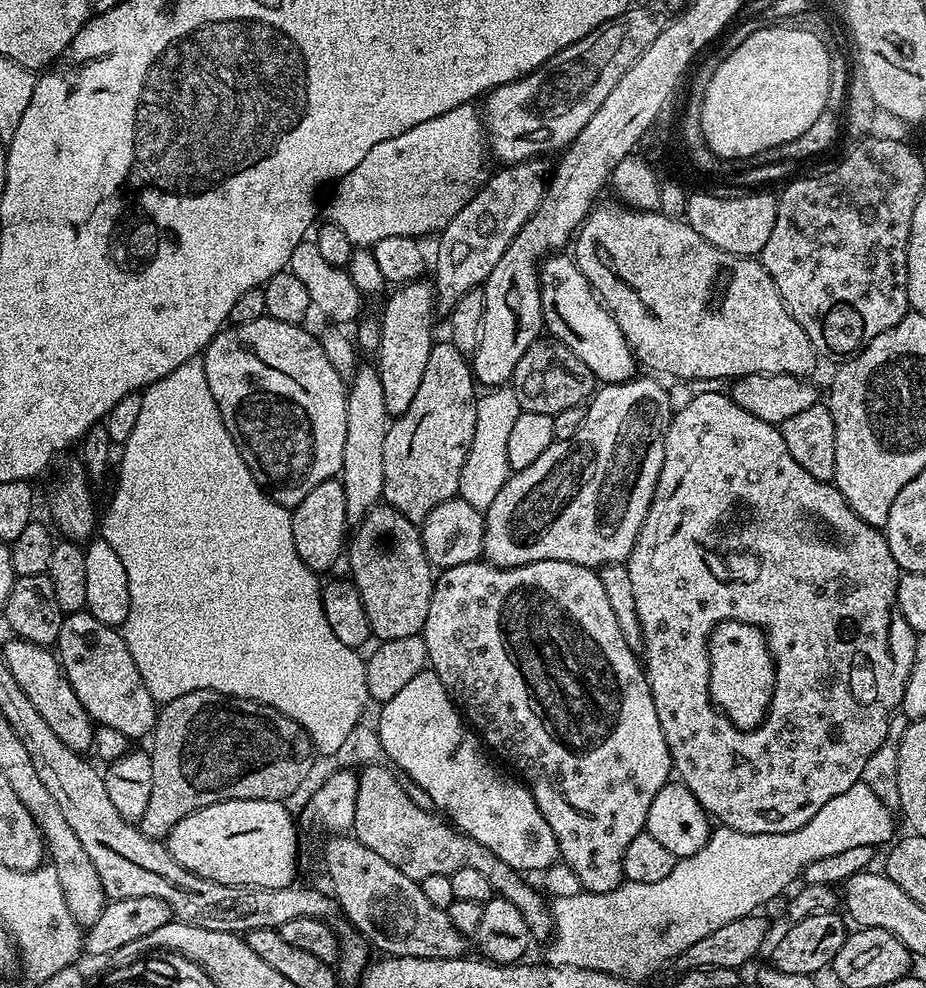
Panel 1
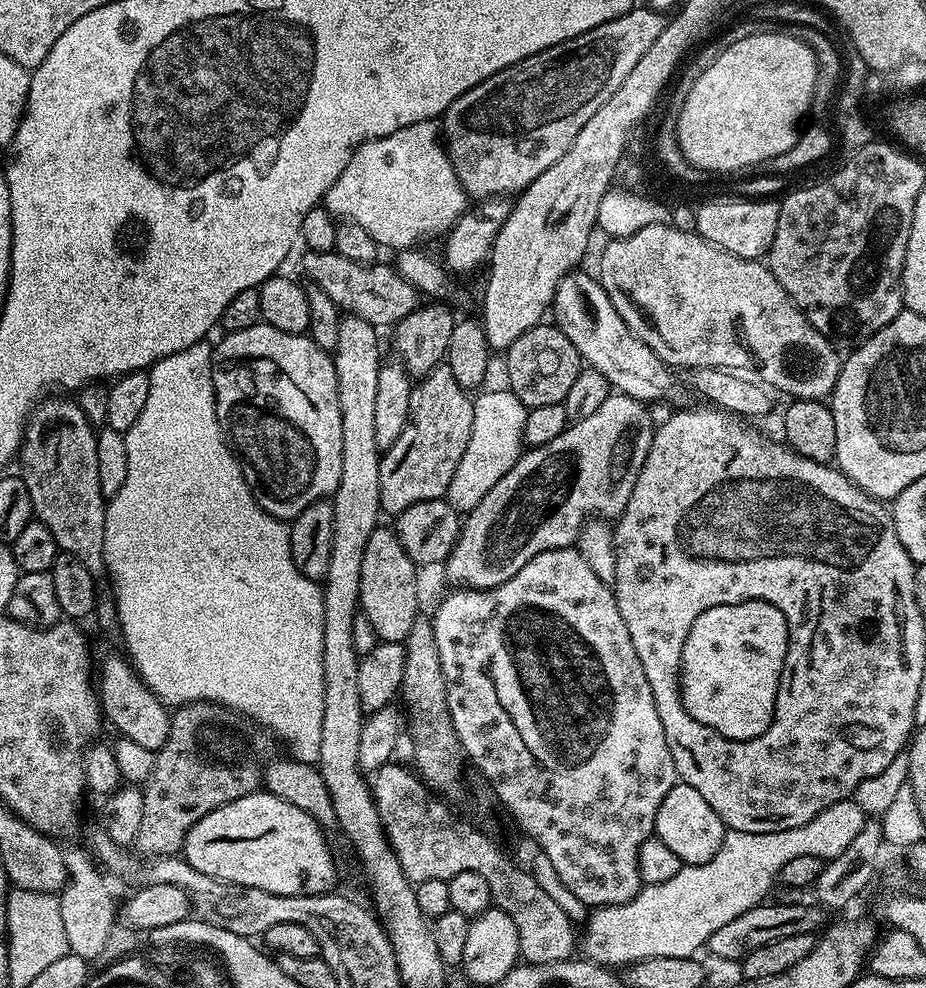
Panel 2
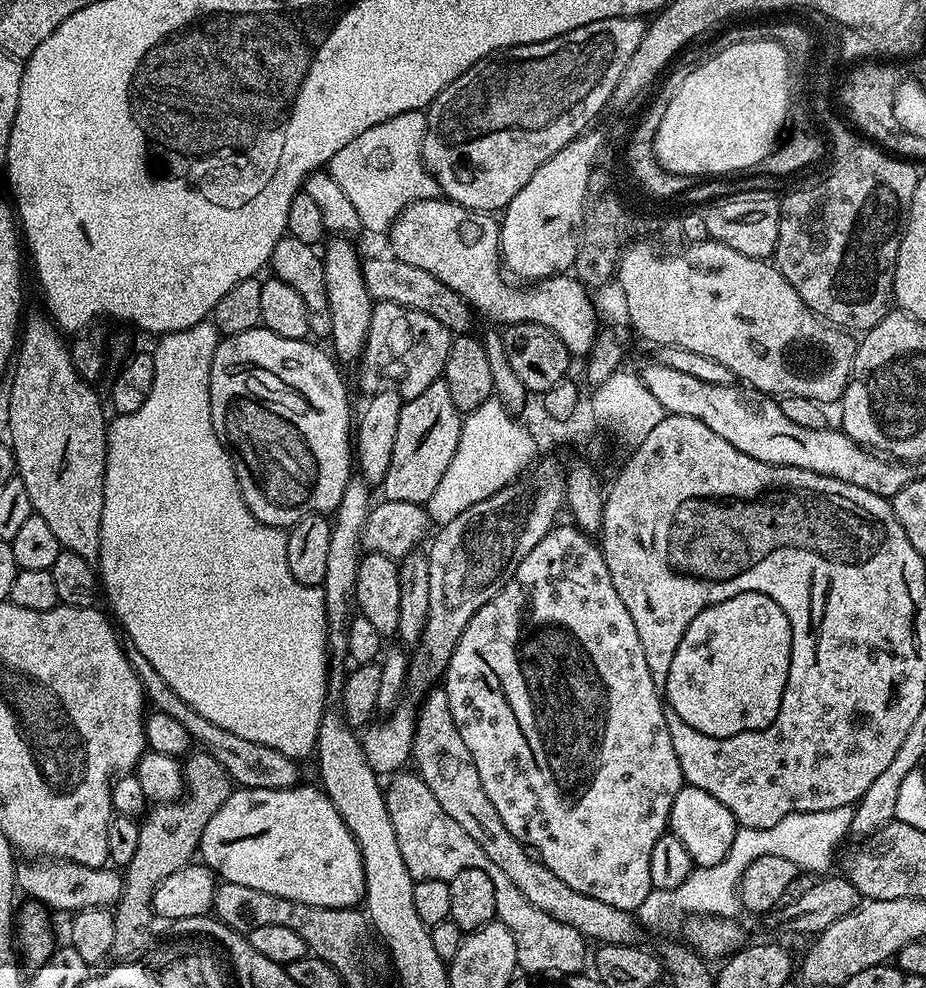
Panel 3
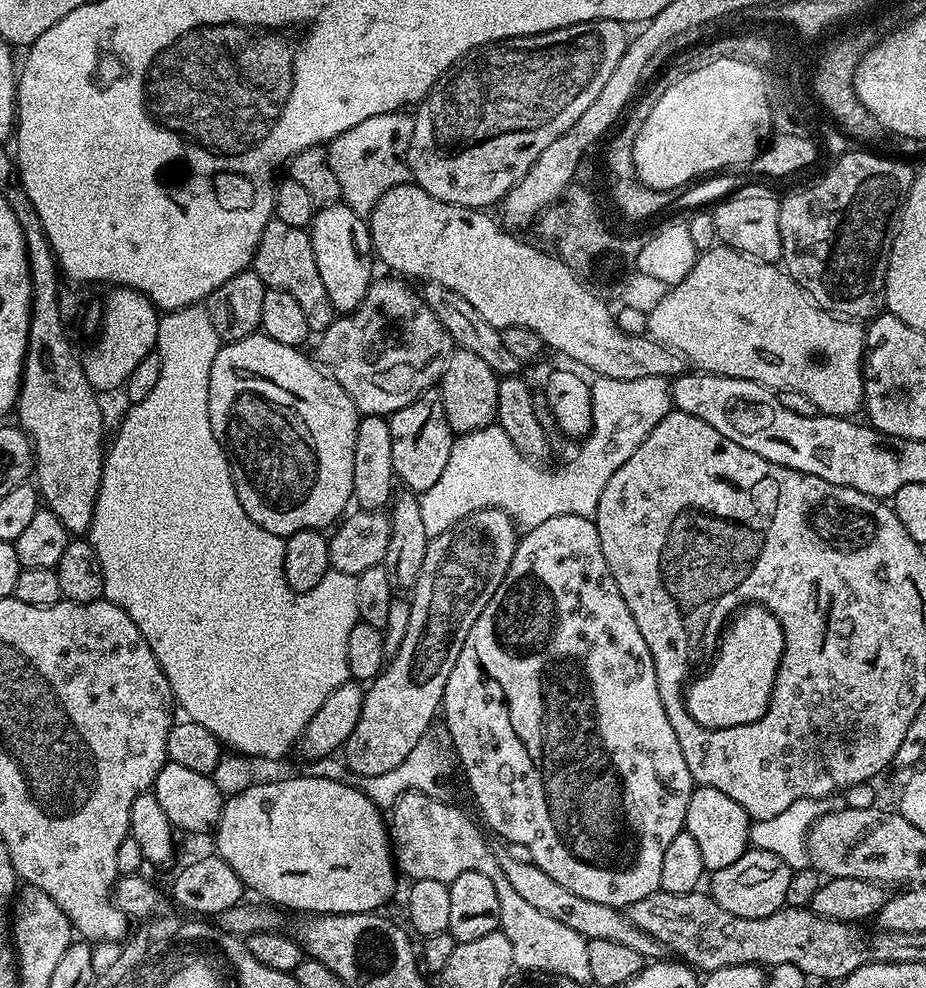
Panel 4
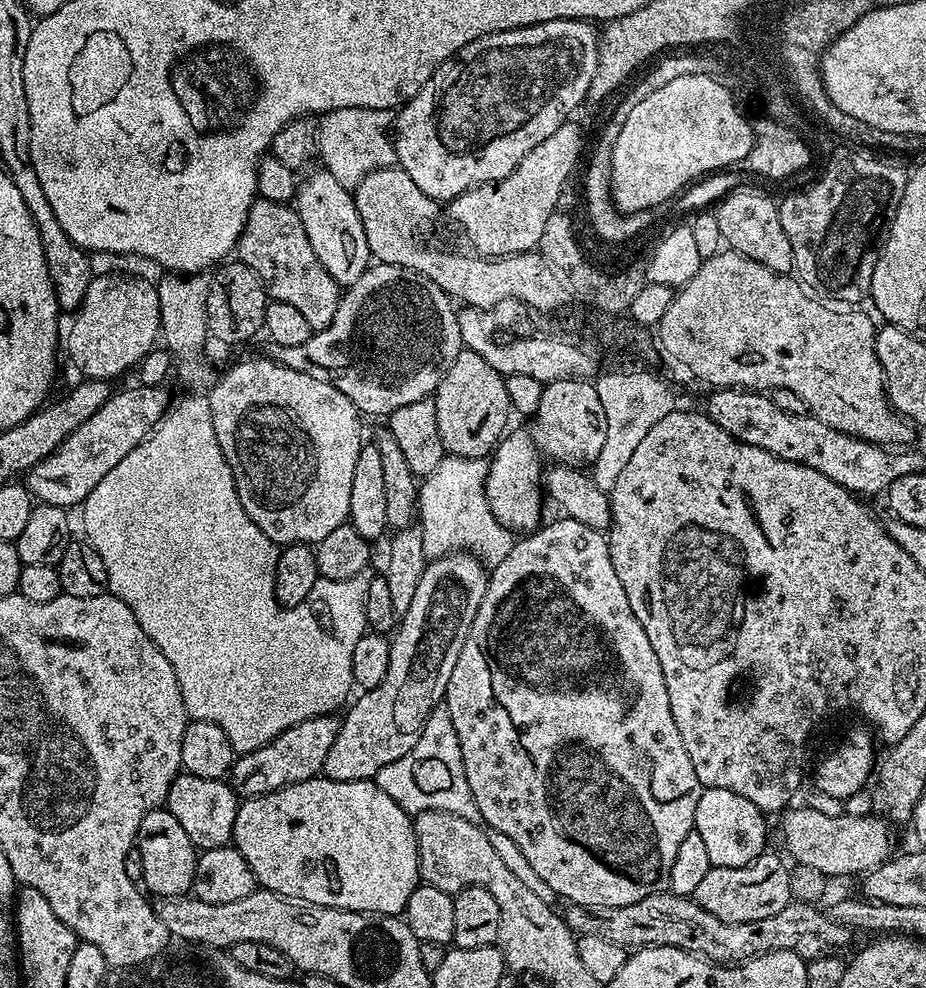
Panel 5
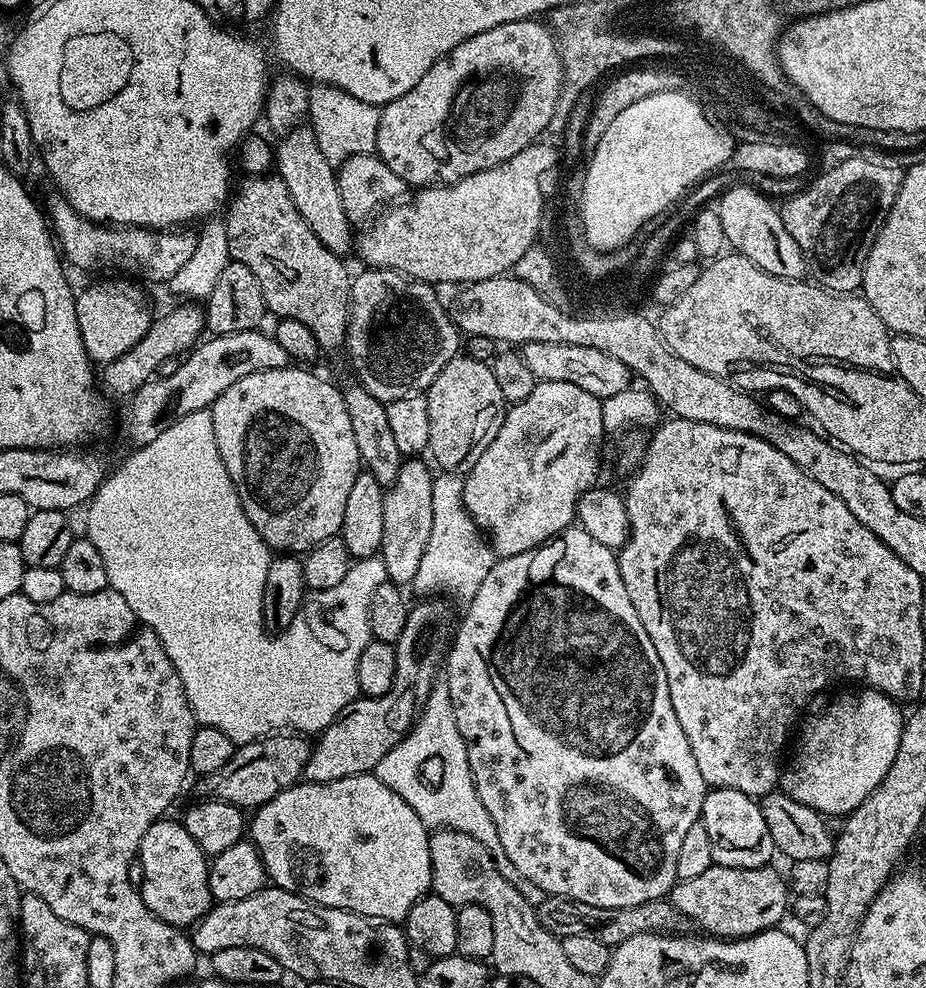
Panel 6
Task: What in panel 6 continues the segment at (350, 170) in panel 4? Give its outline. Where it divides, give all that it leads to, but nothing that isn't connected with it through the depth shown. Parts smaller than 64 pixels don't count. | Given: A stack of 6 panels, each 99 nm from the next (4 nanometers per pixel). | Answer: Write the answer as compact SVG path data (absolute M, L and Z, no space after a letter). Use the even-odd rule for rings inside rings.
M316 82L309 87L307 119L314 138L318 138L318 150L326 154L333 166L338 166L354 154L376 151L380 108L370 102L362 102L332 84Z

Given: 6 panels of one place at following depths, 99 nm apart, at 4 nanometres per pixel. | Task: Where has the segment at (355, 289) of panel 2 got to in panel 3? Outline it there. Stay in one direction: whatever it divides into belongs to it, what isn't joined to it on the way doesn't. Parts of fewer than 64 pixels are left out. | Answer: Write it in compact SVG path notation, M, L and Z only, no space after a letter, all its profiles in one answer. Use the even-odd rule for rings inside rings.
M391 254L372 256L363 261L364 281L366 290L371 294L373 301L394 302L398 306L406 306L418 310L422 314L430 314L430 318L438 318L442 326L446 326L453 334L468 334L472 329L474 312L458 293L450 290L446 282L434 278L426 270L418 270L418 266L410 266L410 262L402 262Z

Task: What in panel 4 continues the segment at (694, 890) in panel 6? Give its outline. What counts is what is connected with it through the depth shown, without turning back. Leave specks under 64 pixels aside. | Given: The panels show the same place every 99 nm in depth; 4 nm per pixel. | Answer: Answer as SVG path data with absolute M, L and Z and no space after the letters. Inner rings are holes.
M752 848L744 852L738 862L730 862L730 866L722 866L722 870L711 873L710 894L722 910L730 910L730 914L738 914L738 918L766 918L785 907L786 888L793 873L778 854Z

